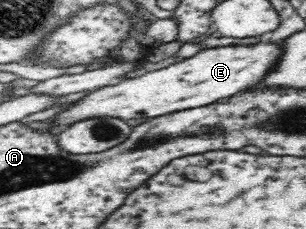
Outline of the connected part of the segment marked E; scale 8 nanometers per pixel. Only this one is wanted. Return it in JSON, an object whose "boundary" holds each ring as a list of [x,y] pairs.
{"boundary":[[[263,40],[260,43],[243,46],[229,45],[206,48],[190,58],[144,73],[134,78],[121,79],[119,83],[101,87],[84,95],[47,120],[47,126],[73,125],[87,119],[121,119],[127,122],[140,117],[159,117],[215,103],[217,99],[231,97],[259,83],[269,69],[275,67],[281,57],[281,44]]]}

